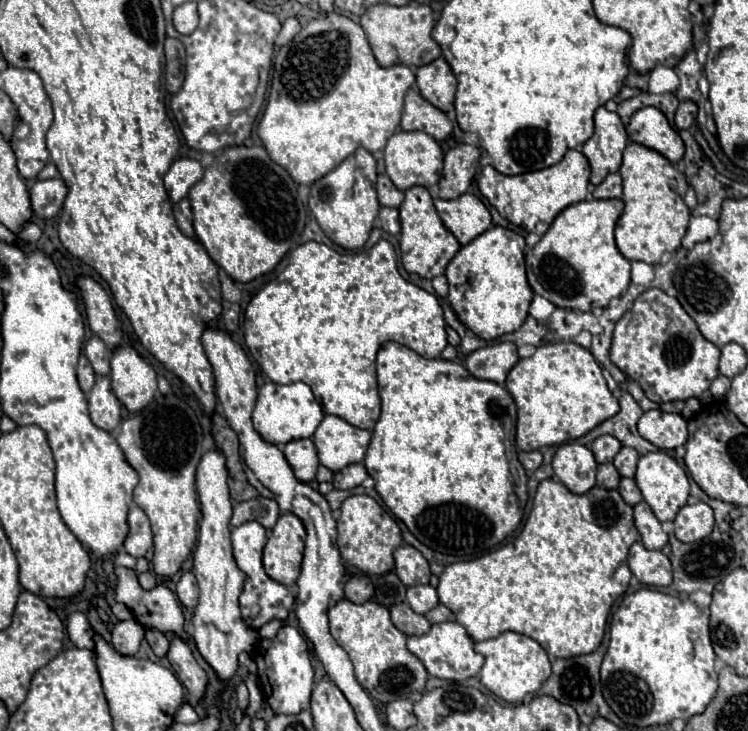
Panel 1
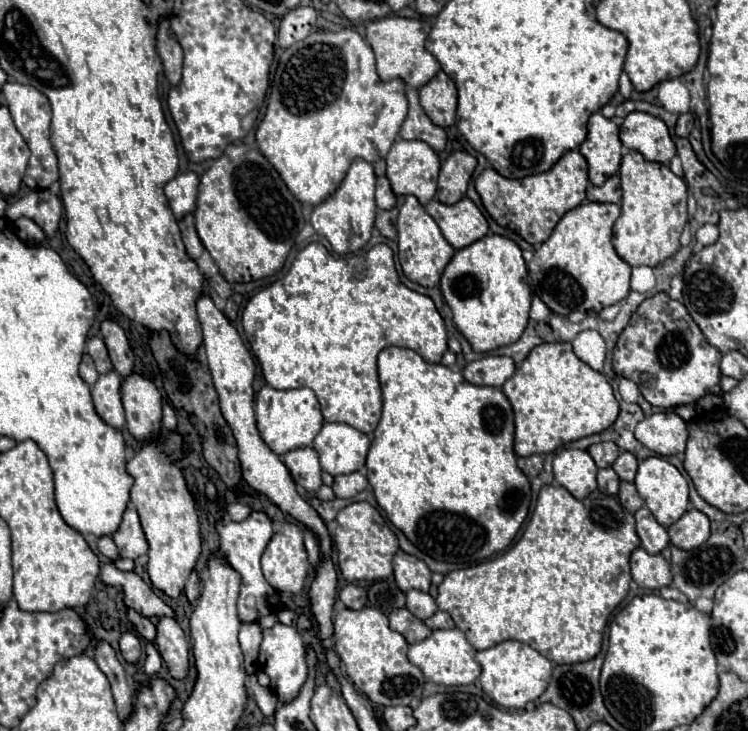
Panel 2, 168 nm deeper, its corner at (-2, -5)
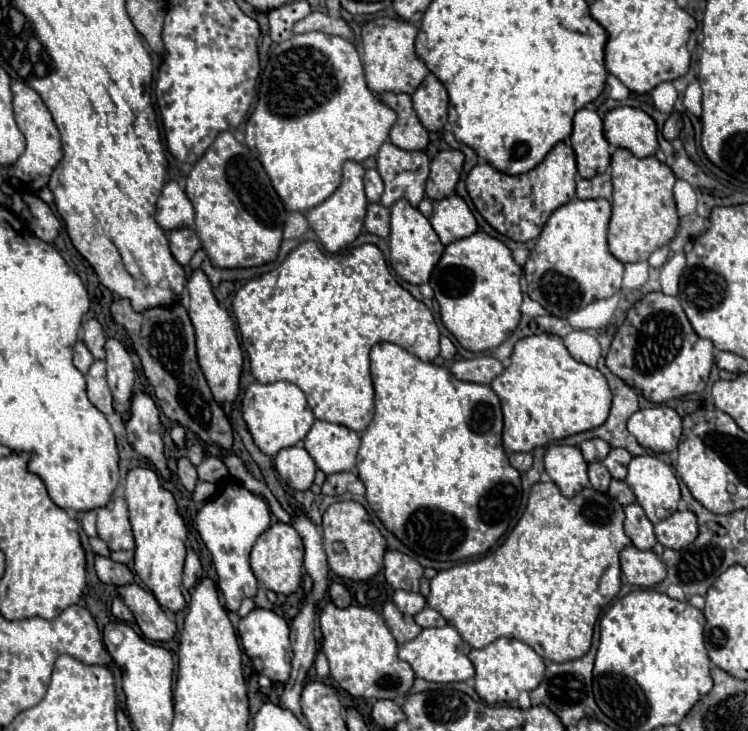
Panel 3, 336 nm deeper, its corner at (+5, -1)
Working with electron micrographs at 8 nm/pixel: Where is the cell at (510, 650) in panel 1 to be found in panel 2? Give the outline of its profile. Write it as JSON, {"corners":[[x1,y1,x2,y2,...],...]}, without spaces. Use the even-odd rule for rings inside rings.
{"corners":[[503,641,491,649,477,651,475,659,483,669,479,677,483,691,507,709,523,709,529,701,535,701,551,681,551,661,519,641]]}

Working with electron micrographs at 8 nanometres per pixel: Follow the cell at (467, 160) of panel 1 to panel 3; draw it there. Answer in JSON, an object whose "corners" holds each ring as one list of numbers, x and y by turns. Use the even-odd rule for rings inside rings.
{"corners":[[440,151,430,165,430,181,426,183,426,197,430,199,444,199,446,195,454,193,454,187,460,179,464,155,462,151]]}

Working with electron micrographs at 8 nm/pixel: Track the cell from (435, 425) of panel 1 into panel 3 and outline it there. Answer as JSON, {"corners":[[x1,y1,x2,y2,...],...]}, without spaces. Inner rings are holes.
{"corners":[[378,343,372,347,370,371,372,371,372,381,374,381,375,413,372,423,362,433,362,445,358,450,356,464,357,470,360,471,360,479,366,487,368,505,378,515,378,519,384,523,384,527,388,531,392,531,416,555,436,559,436,561,460,561,460,559,484,555,510,529,510,525,514,523,514,519,518,515,520,499,522,499,520,473,508,463,506,453,502,449,502,411,500,411,498,395,492,391,490,385,458,381,456,377,452,377,452,373,448,369,438,367,434,363,424,363,416,355,408,353,406,349,402,349,394,343]]}

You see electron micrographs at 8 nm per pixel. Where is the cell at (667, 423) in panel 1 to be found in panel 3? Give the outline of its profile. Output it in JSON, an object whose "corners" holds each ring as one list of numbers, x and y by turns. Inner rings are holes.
{"corners":[[666,405,640,409,628,419,628,431,654,453,670,453,682,435,682,417]]}

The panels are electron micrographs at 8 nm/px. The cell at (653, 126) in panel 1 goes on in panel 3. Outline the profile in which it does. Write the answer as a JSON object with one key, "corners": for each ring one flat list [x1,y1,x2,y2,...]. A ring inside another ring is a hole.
{"corners":[[634,107,608,111,604,117,604,137,610,145,624,147,636,157,650,157,658,149,654,119]]}

